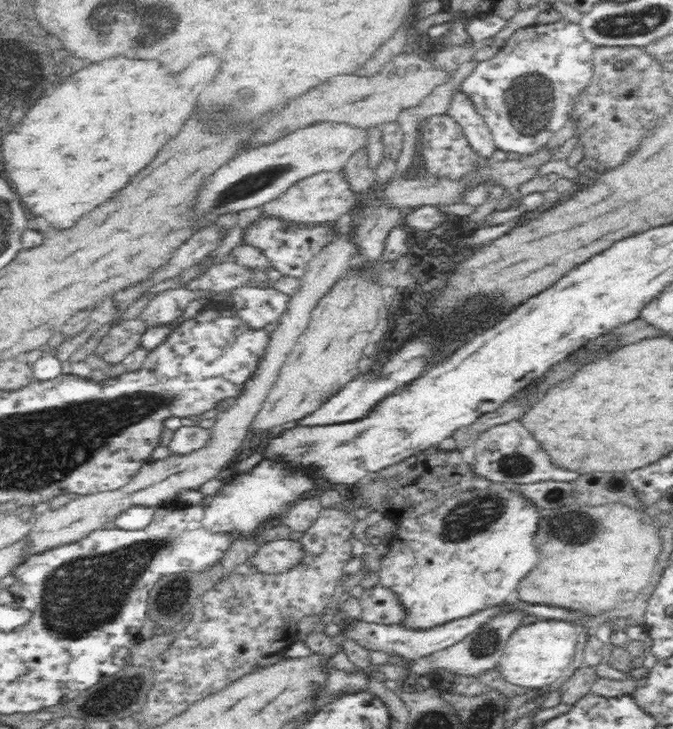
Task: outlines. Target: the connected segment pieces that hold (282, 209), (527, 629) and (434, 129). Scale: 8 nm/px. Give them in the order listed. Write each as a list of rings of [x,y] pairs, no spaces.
[[[324,172],[316,176],[310,176],[294,184],[282,196],[262,207],[261,218],[279,220],[286,229],[299,228],[299,230],[314,230],[314,228],[327,228],[340,220],[344,214],[356,210],[354,192],[350,190],[348,183],[341,172]]]
[[[534,622],[518,628],[502,651],[498,671],[506,682],[527,690],[550,686],[566,676],[566,670],[576,653],[579,627],[569,622]]]
[[[449,115],[432,116],[427,119],[420,134],[422,142],[422,156],[427,170],[433,179],[439,177],[460,178],[476,166],[477,156],[473,153],[462,127]]]

